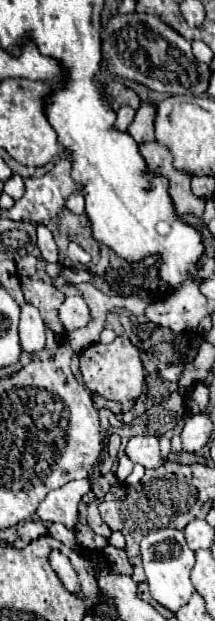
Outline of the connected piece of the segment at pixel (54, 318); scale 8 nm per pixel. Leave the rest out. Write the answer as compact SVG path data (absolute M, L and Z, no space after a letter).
M21 278L21 290L25 294L25 300L41 312L45 324L53 330L55 340L57 342L65 340L65 330L63 330L63 326L59 322L59 316L57 316L59 306L65 300L63 292L57 286L47 284L39 278Z

